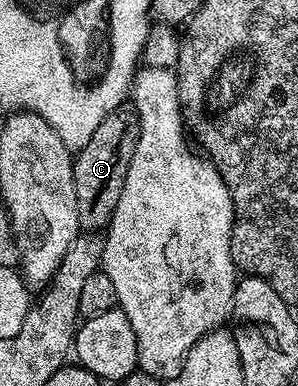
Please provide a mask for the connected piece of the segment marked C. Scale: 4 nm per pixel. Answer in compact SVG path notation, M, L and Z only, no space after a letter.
M120 108L105 116L101 124L97 124L97 132L93 132L89 144L85 144L74 155L73 180L77 192L77 216L84 231L103 232L110 224L139 143L140 132L137 111L134 108Z

